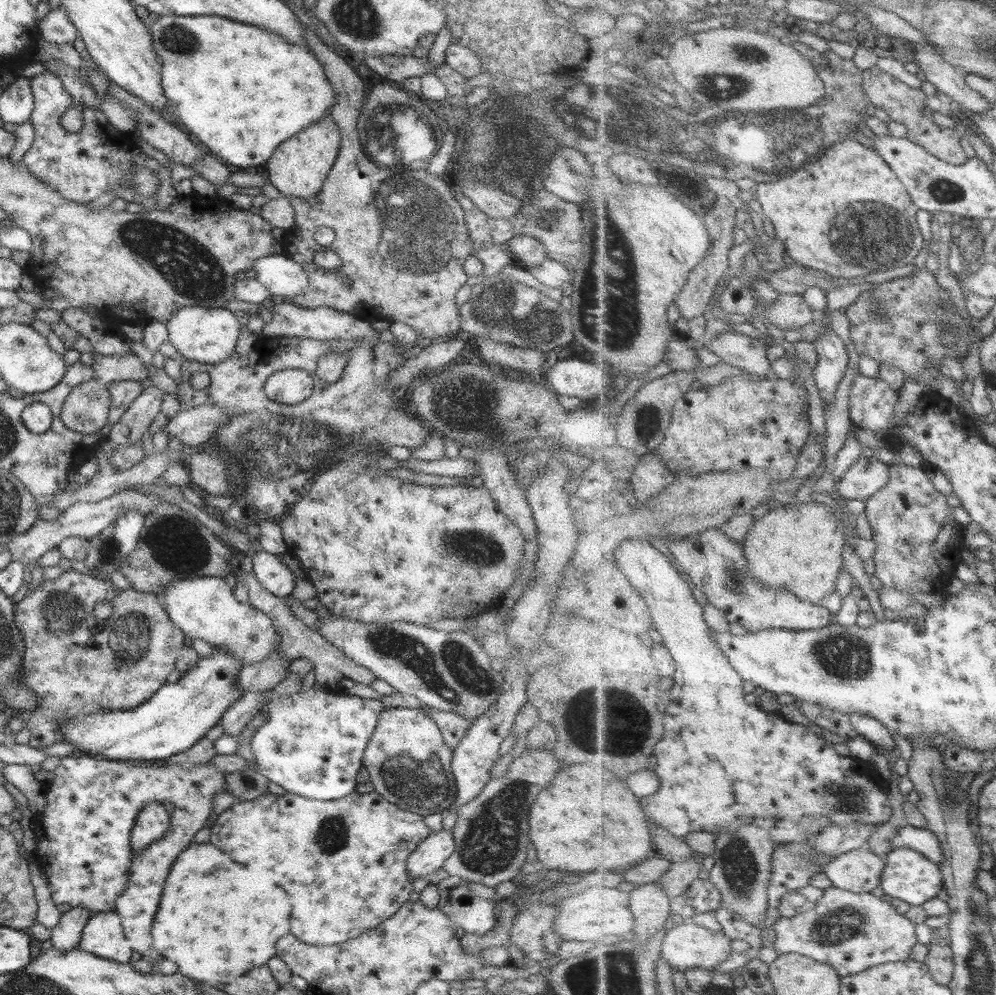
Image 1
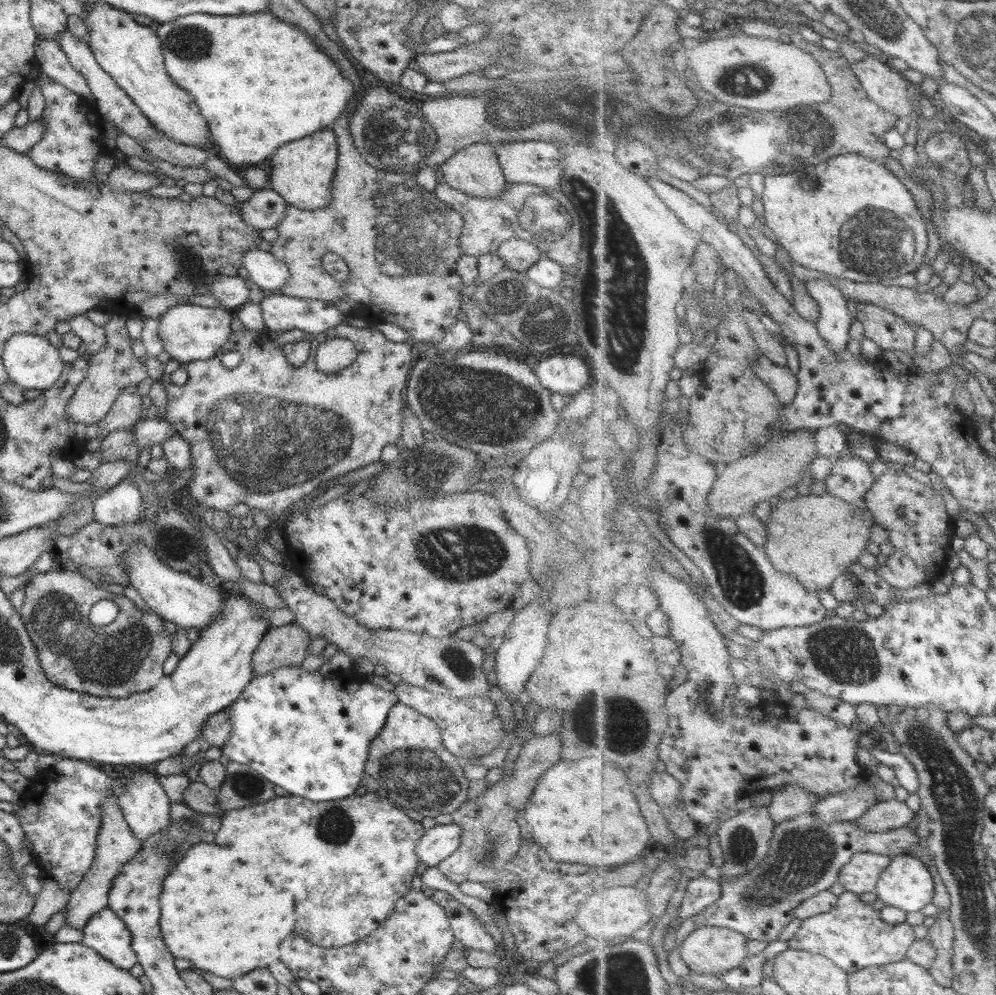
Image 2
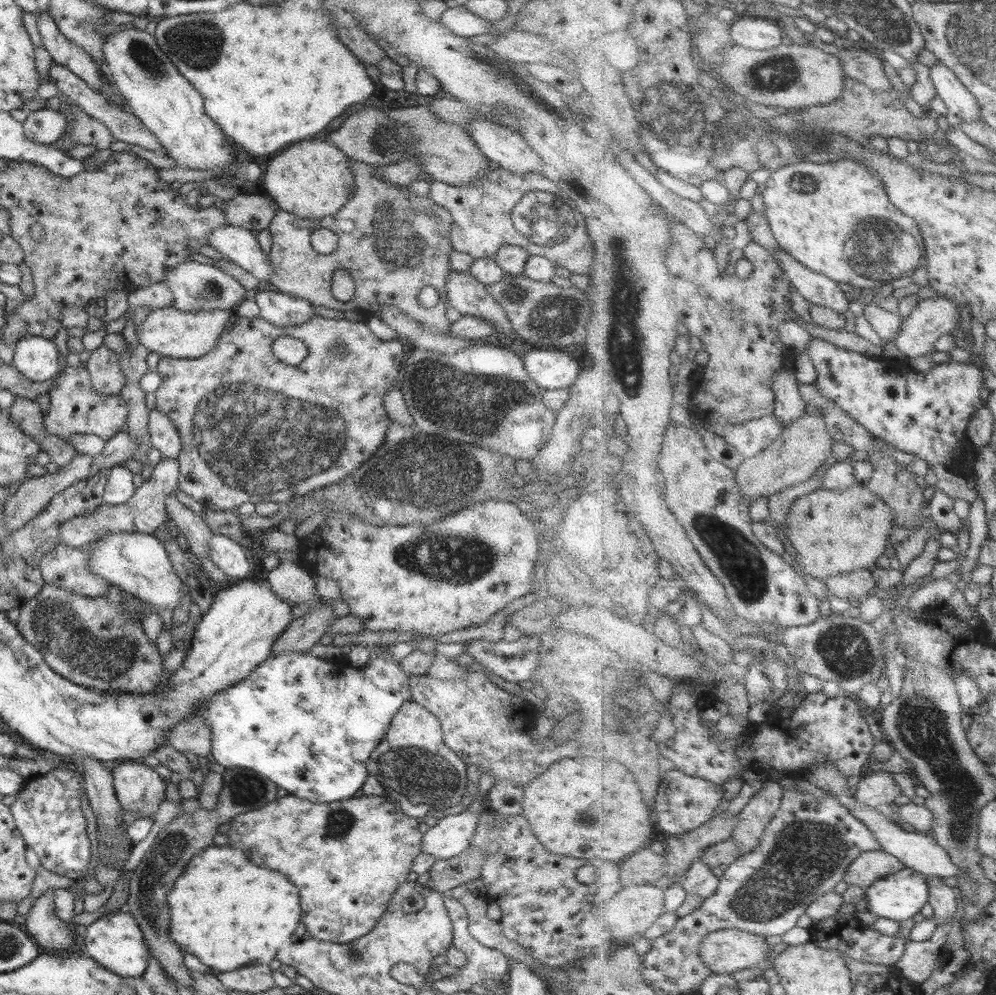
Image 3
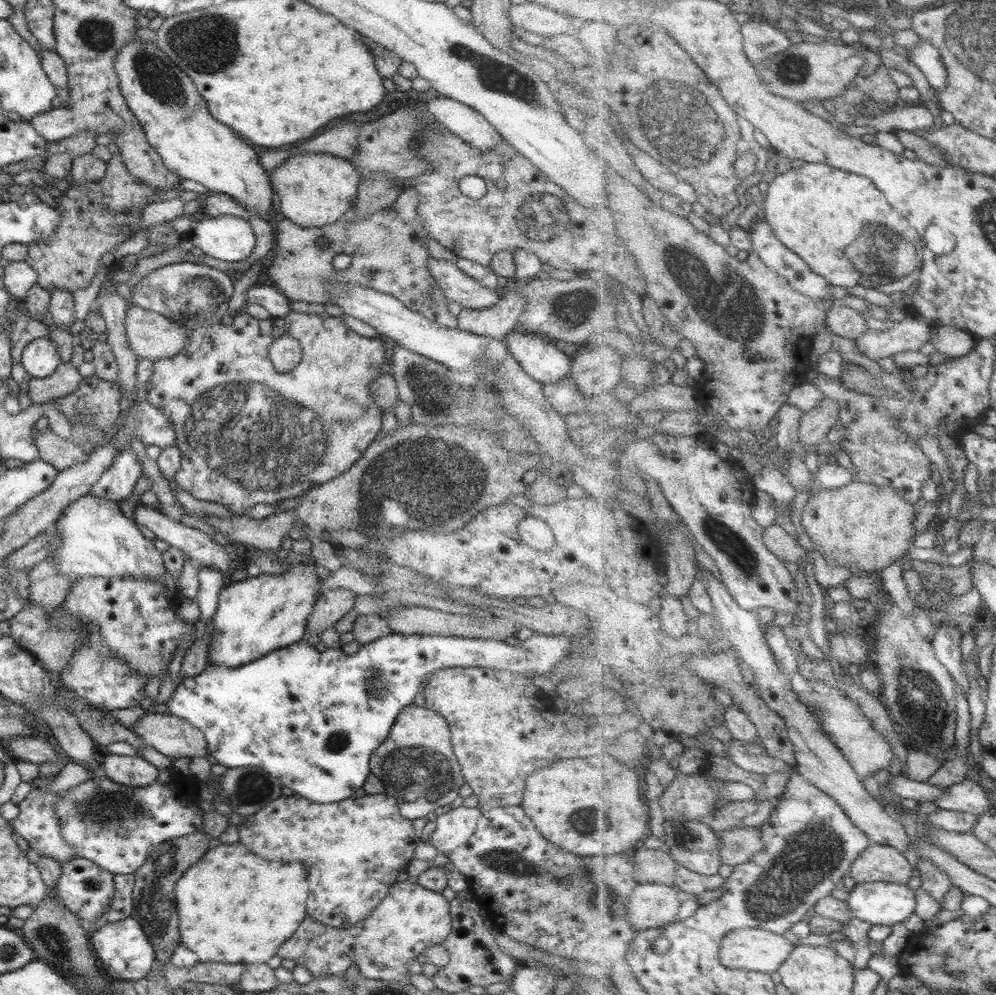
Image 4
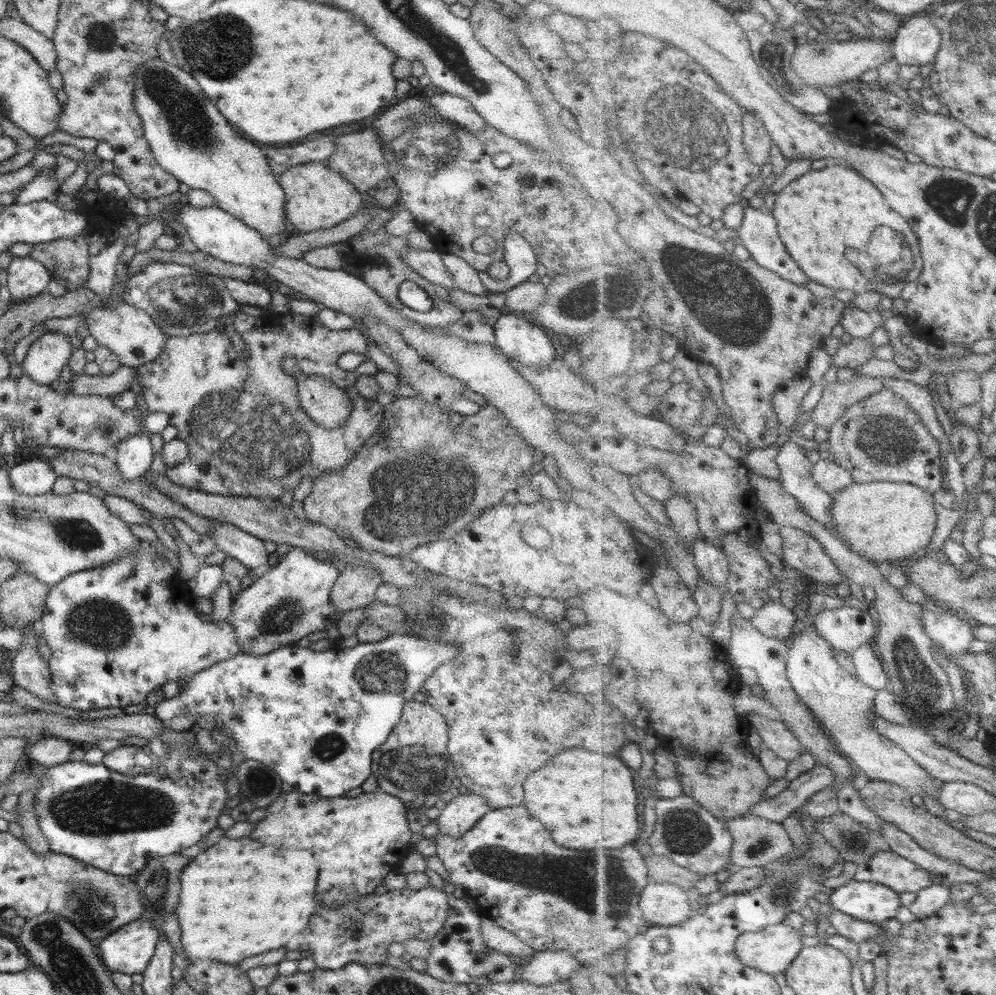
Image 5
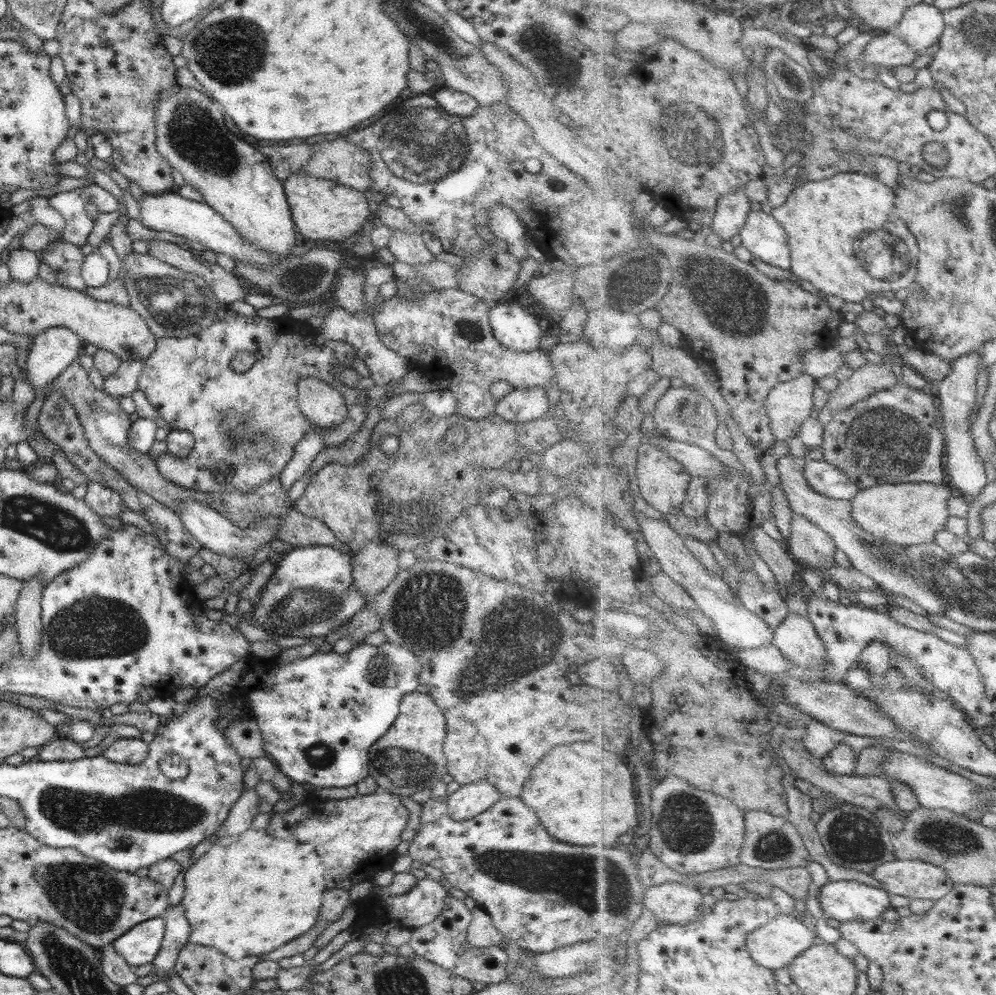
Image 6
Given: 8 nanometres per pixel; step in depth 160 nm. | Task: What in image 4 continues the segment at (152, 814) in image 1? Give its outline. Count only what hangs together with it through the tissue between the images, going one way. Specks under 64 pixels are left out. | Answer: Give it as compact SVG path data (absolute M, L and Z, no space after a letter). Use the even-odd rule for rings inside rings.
M103 754L100 761L106 776L129 787L143 787L157 781L159 769L142 756Z

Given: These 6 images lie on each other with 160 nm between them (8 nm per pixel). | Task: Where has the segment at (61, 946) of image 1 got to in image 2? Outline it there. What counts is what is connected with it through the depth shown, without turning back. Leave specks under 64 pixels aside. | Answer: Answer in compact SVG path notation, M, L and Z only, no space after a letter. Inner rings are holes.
M110 791L101 802L101 825L96 835L94 862L80 885L71 892L68 907L64 909L64 913L67 915L64 925L82 930L92 916L108 907L109 894L113 886L112 882L122 873L124 866L136 857L136 853L141 850L142 844L143 842L136 838L126 822L119 807L119 800Z

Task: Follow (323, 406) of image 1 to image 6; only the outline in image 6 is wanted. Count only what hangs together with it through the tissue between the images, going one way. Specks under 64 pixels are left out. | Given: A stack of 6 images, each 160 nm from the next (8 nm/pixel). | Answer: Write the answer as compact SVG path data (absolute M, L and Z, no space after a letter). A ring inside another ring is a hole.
M228 310L223 319L216 319L208 328L192 336L157 337L152 354L144 361L137 390L144 392L148 402L159 411L159 418L166 420L170 429L184 430L195 438L192 453L186 457L175 457L168 453L157 456L155 463L158 472L176 486L199 494L221 493L223 490L252 492L272 477L280 476L294 455L297 444L306 434L316 432L324 439L324 448L342 446L362 428L368 413L366 390L345 386L332 375L332 370L338 366L352 368L353 358L357 358L355 350L347 342L324 338L308 322L290 316L265 319L258 315L241 316ZM238 352L252 352L256 358L256 363L244 374L236 374L230 368L230 362ZM310 377L327 382L346 399L348 416L338 426L314 426L300 412L296 398L297 385L300 380Z

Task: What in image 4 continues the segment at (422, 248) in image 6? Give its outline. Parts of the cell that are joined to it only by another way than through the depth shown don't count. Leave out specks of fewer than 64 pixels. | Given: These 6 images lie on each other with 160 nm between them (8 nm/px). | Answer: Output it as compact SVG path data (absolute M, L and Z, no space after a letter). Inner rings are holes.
M430 258L427 267L444 296L452 302L458 302L464 309L493 307L501 299L499 291L484 288L466 276L452 261Z

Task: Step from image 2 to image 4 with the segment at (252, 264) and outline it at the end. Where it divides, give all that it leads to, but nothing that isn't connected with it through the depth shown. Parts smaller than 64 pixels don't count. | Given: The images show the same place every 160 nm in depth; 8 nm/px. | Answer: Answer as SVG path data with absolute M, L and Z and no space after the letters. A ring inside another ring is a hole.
M220 215L195 221L186 236L204 254L224 262L238 263L248 259L255 244L251 224L234 215Z

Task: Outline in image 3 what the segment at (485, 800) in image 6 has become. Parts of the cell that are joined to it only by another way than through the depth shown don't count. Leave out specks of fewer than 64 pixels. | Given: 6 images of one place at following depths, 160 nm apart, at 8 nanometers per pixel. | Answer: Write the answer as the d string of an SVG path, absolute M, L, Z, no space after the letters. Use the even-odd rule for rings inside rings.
M474 802L463 812L438 819L437 824L423 834L422 852L441 861L460 857L460 853L470 847L483 807Z

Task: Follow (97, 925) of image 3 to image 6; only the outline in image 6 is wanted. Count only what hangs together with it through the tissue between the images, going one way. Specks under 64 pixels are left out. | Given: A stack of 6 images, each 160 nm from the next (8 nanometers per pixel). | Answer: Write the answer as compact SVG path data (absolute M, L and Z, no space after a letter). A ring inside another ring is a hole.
M163 917L132 927L112 942L113 949L133 968L153 962L165 937Z

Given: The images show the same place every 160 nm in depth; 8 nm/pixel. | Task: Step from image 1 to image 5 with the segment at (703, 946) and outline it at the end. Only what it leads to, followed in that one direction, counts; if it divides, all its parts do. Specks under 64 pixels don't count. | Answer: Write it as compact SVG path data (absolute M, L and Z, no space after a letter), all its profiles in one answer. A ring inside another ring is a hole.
M791 924L770 926L763 932L746 933L737 942L740 960L771 975L785 973L803 952L804 932Z

